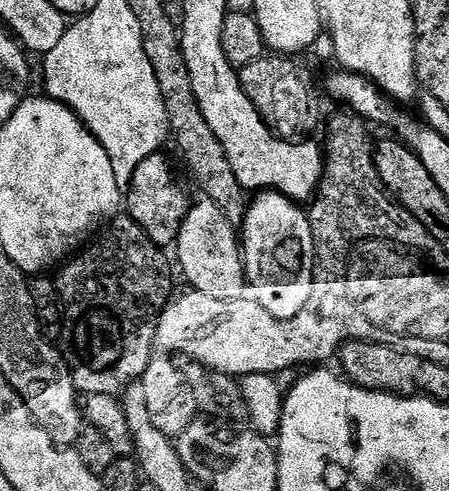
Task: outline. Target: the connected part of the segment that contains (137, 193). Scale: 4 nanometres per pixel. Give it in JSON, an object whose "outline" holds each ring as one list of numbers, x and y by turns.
{"outline":[[163,151,150,154,131,173,132,193,127,193,126,204,130,207,130,215,142,225,153,241,161,246,175,245,180,238,180,231,188,211,192,209,193,197,188,197,176,168,164,157]]}

